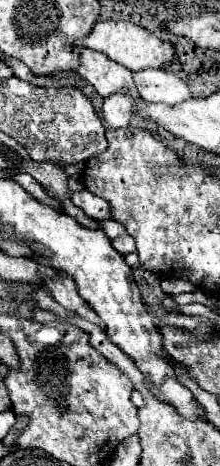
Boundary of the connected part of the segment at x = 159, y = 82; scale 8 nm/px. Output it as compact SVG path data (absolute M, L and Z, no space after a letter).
M143 69L135 73L135 85L139 89L141 99L153 101L153 103L181 103L191 99L189 85L177 77L175 73L169 73L165 69Z

